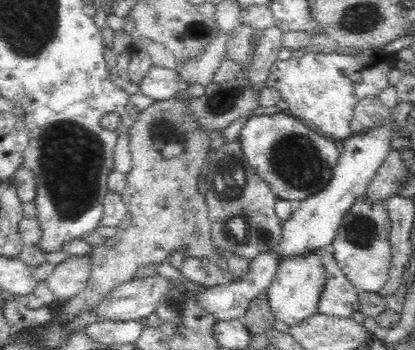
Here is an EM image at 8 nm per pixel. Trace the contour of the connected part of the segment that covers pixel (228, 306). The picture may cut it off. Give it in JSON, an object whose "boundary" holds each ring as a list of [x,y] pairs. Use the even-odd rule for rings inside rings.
{"boundary":[[[272,250],[267,252],[261,252],[251,260],[249,272],[244,275],[243,279],[233,282],[225,282],[223,284],[208,288],[202,292],[189,291],[188,294],[192,294],[195,300],[198,300],[200,306],[207,310],[209,314],[212,314],[217,321],[227,321],[235,318],[243,318],[247,308],[249,308],[249,302],[255,298],[257,294],[261,294],[263,290],[271,284],[272,278],[275,276],[279,266],[276,254]]]}

